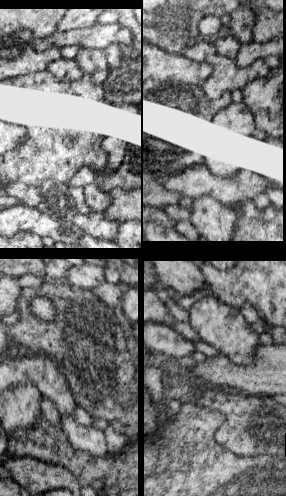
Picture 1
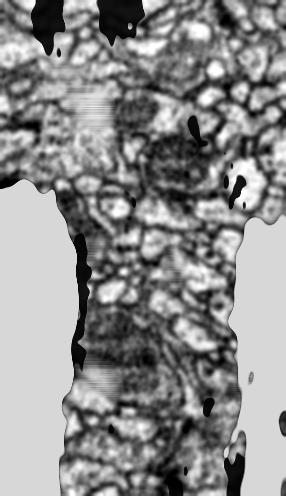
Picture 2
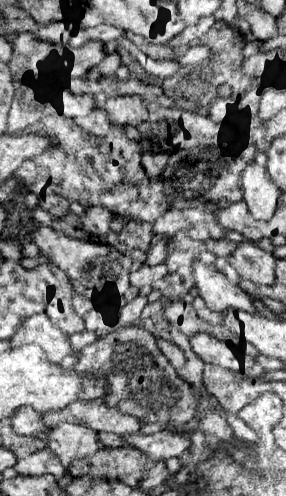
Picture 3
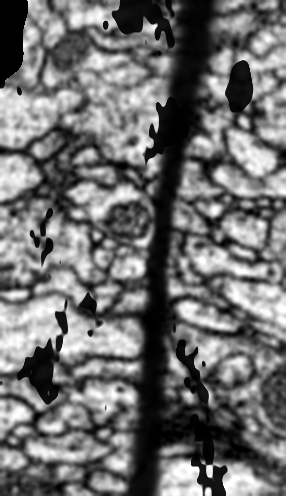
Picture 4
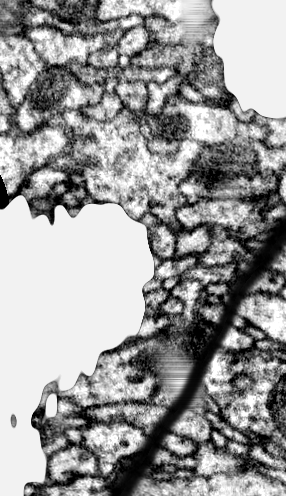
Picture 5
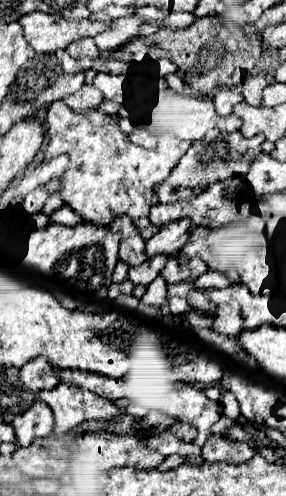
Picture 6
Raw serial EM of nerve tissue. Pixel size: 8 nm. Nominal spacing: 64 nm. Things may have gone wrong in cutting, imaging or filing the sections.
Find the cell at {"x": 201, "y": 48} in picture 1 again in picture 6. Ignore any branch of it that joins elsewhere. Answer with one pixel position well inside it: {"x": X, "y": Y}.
{"x": 224, "y": 99}

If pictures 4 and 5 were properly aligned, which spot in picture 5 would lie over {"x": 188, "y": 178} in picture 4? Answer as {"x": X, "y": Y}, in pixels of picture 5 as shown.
{"x": 232, "y": 220}

